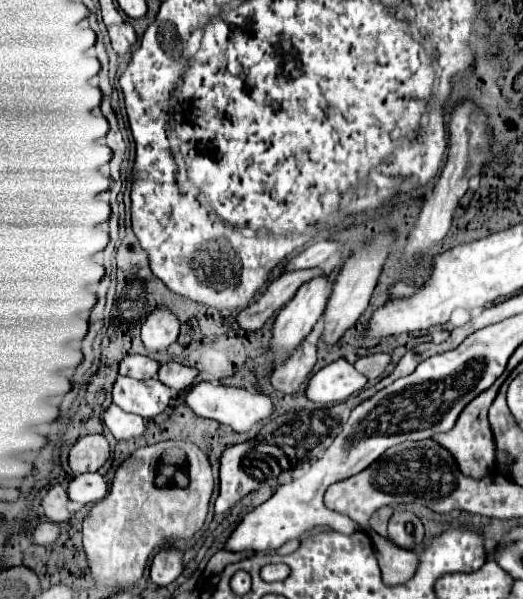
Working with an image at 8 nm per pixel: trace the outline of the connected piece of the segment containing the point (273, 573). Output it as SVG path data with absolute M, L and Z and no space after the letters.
M266 564L260 570L260 576L264 582L276 582L276 580L284 580L288 578L290 568L286 564Z

